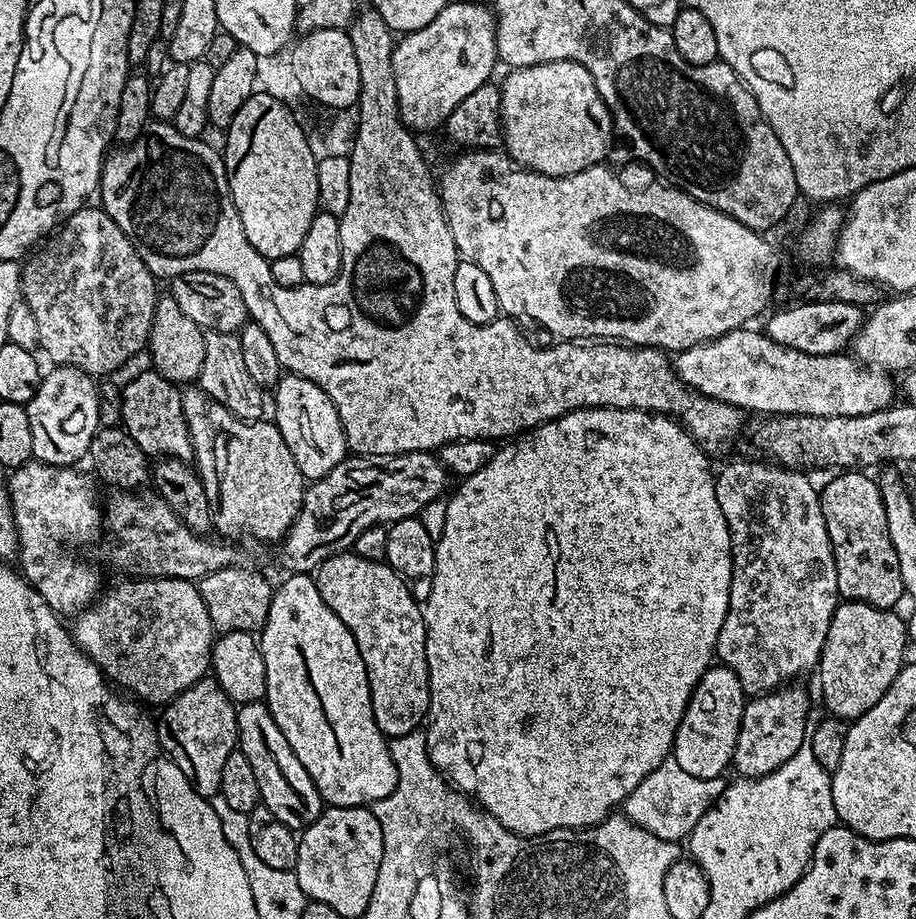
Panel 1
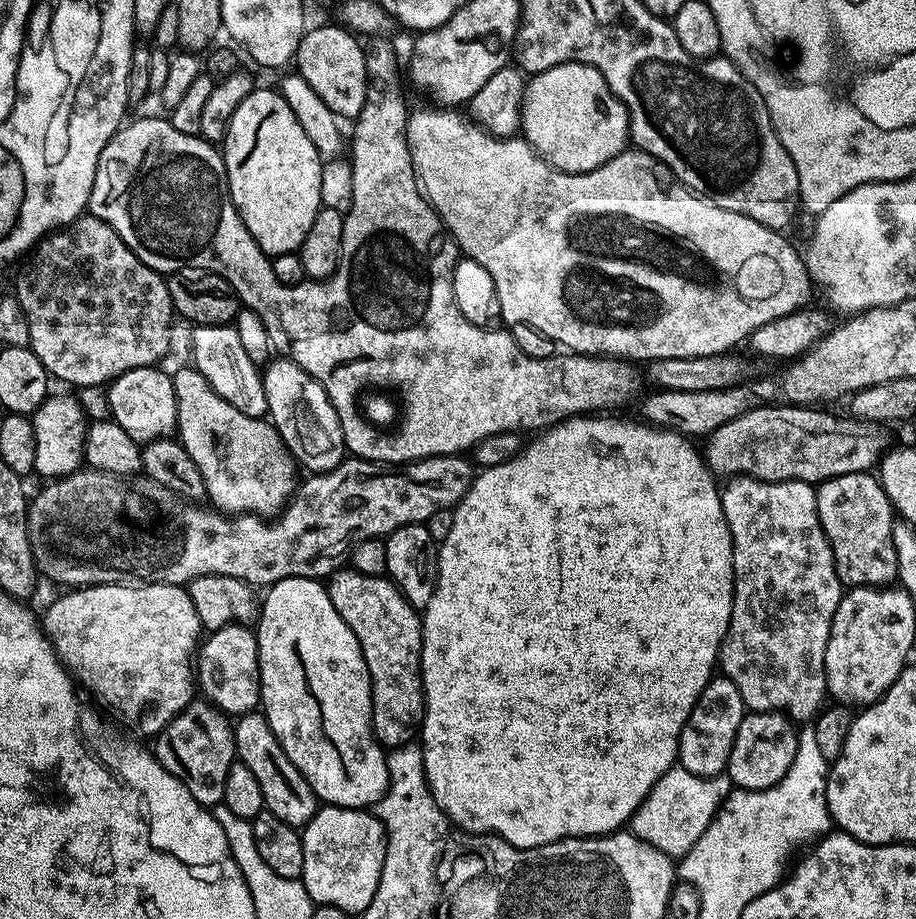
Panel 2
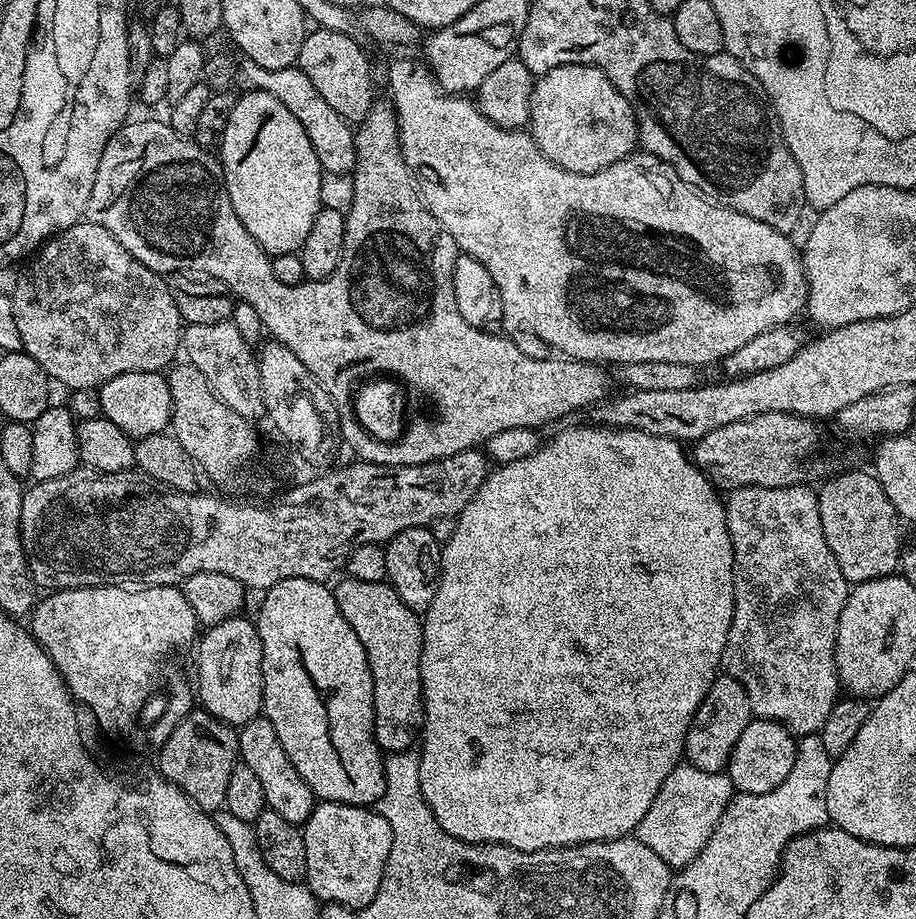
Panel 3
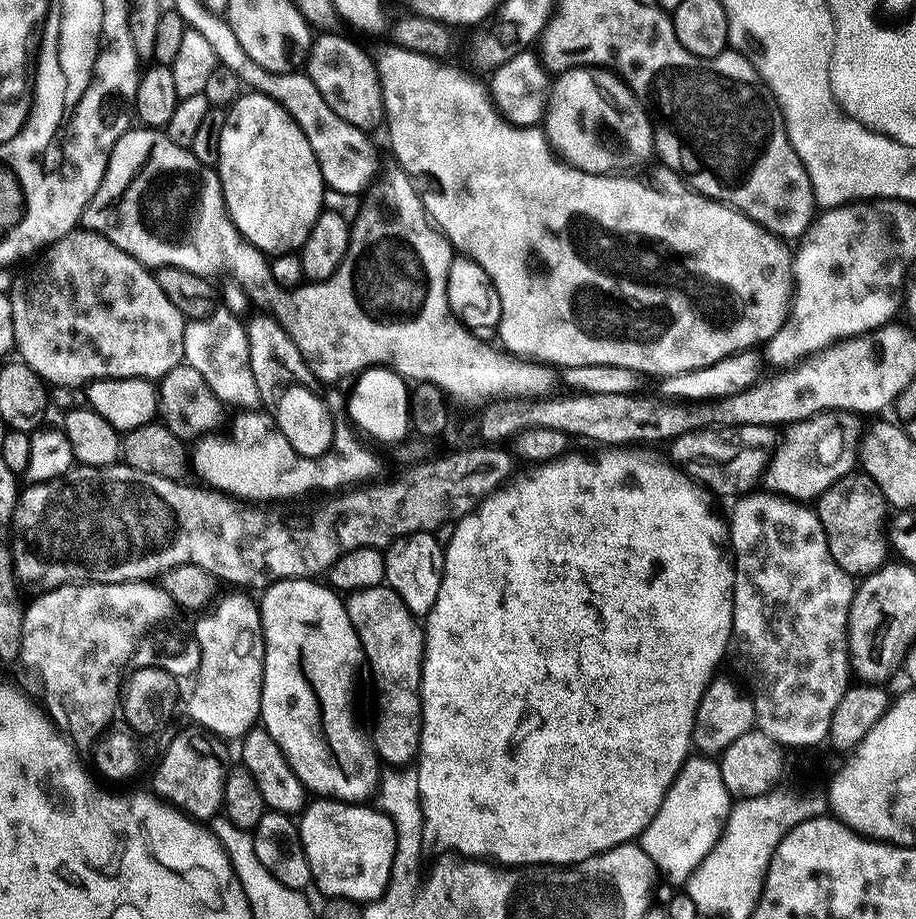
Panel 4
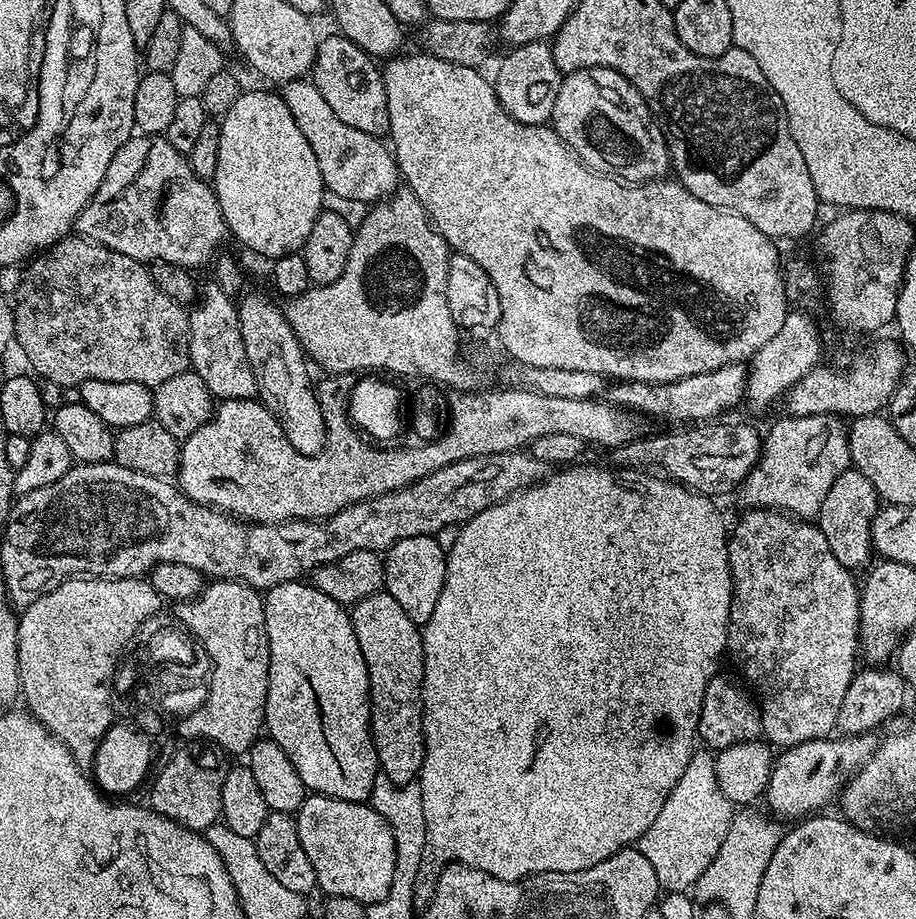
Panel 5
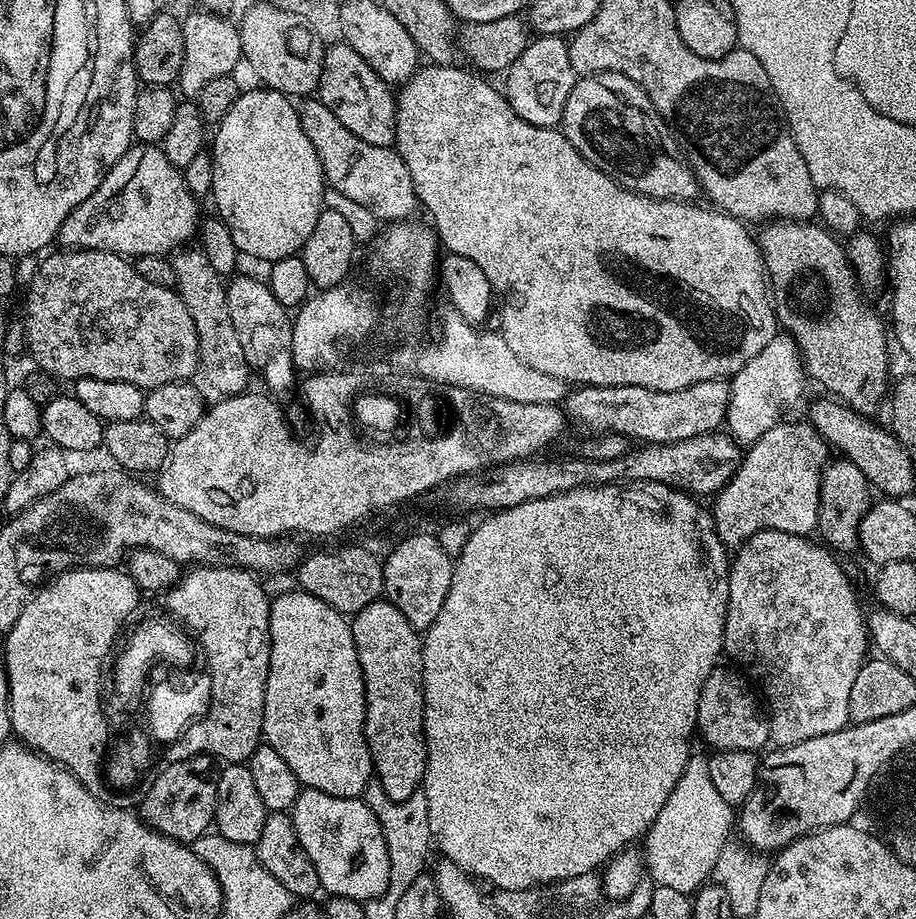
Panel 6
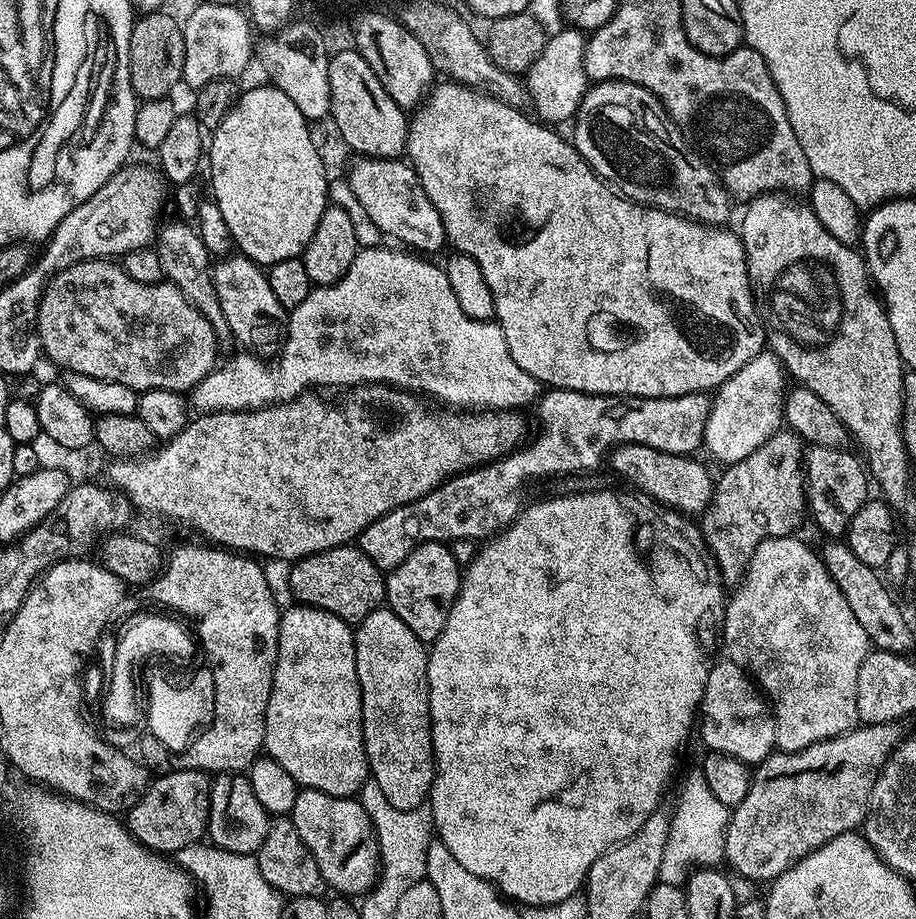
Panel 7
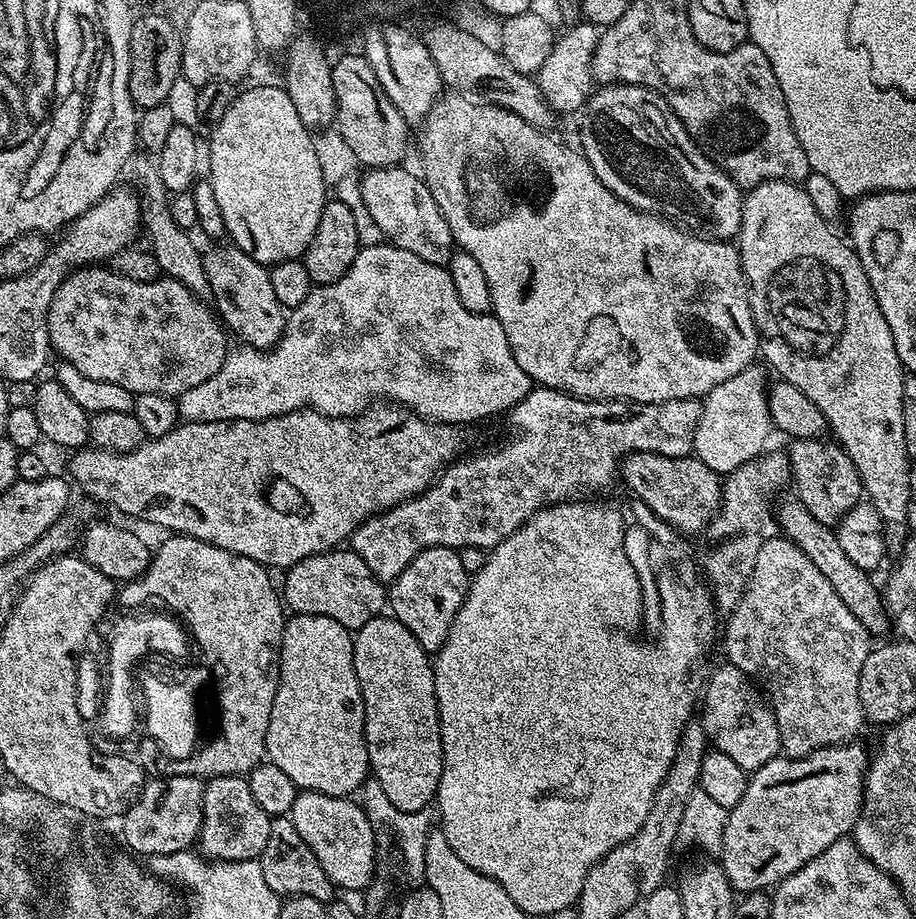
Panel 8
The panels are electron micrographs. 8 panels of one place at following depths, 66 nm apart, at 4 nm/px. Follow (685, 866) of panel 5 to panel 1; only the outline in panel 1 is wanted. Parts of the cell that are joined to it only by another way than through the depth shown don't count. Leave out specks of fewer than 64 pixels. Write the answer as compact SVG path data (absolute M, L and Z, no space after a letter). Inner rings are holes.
M669 756L636 787L622 808L627 819L663 840L683 841L702 818L702 814L727 788L725 777L700 781L687 774L676 759Z

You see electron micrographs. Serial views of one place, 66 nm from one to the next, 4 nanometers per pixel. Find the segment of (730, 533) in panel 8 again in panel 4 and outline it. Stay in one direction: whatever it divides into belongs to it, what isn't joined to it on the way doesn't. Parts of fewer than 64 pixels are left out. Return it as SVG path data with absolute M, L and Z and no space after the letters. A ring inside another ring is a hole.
M826 411L789 425L783 431L782 439L773 451L772 461L764 472L763 487L792 500L815 501L830 486L834 486L834 482L849 476L857 467L860 437L866 430L862 420L857 412Z

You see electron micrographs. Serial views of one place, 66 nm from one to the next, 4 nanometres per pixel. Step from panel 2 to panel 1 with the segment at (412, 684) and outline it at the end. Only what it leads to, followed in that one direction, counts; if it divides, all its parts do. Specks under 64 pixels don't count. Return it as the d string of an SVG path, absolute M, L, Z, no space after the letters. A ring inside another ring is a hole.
M345 550L339 552L336 556L330 557L329 560L323 560L314 573L314 579L318 586L318 594L322 594L322 602L326 602L330 606L330 610L334 610L334 614L338 614L338 618L342 618L342 622L352 631L352 636L358 642L358 650L362 654L362 662L368 671L368 681L372 691L372 709L376 712L376 720L380 724L380 729L389 738L410 734L412 731L419 729L423 720L425 723L432 706L432 681L428 670L428 655L426 654L426 642L428 641L426 612L422 607L421 601L412 595L409 581L405 580L390 563L380 558L369 558L356 550Z

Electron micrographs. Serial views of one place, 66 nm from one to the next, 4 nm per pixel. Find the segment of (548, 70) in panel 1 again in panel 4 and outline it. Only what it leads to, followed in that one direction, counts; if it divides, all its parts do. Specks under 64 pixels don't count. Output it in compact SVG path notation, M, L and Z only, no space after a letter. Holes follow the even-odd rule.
M569 68L551 81L548 107L542 121L545 136L553 152L572 167L583 172L616 174L621 170L632 170L635 164L644 164L653 159L652 122L648 112L628 85L611 70L602 68Z

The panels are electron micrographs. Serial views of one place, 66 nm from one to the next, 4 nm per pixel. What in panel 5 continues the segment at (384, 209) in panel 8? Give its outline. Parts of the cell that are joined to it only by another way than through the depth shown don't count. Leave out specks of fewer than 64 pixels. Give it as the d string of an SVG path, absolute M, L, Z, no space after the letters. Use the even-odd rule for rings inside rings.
M311 79L290 80L283 88L286 110L294 114L298 130L302 130L306 142L310 142L310 150L314 150L314 158L318 158L318 170L327 191L365 202L385 199L397 191L402 180L400 169L396 167L395 155L381 137L362 134L362 130L346 126L346 122L330 110L326 98L318 94L318 86L314 86Z

